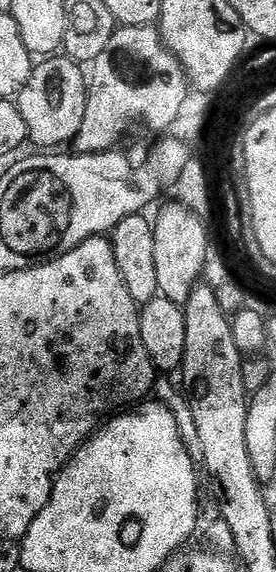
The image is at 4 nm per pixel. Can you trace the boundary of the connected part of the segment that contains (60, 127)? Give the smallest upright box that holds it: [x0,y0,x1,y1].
[17,57,87,149]

